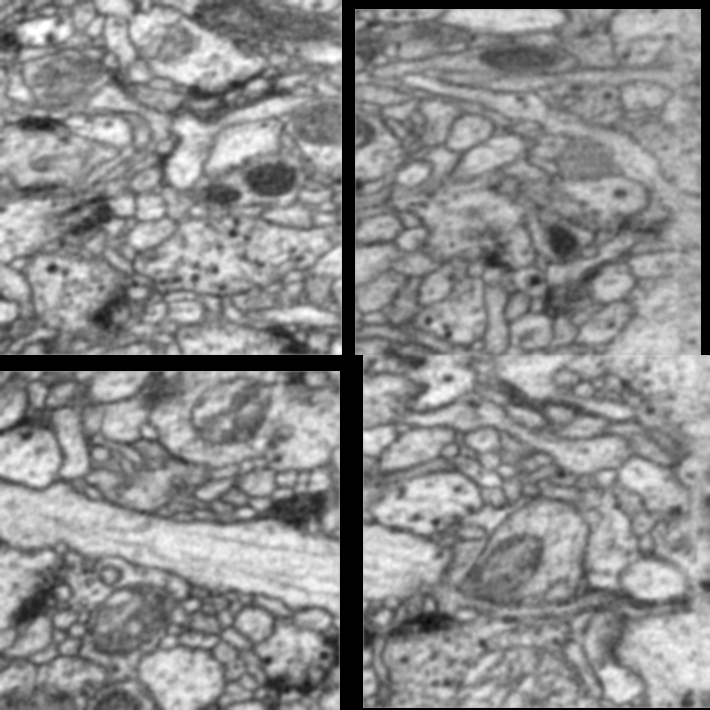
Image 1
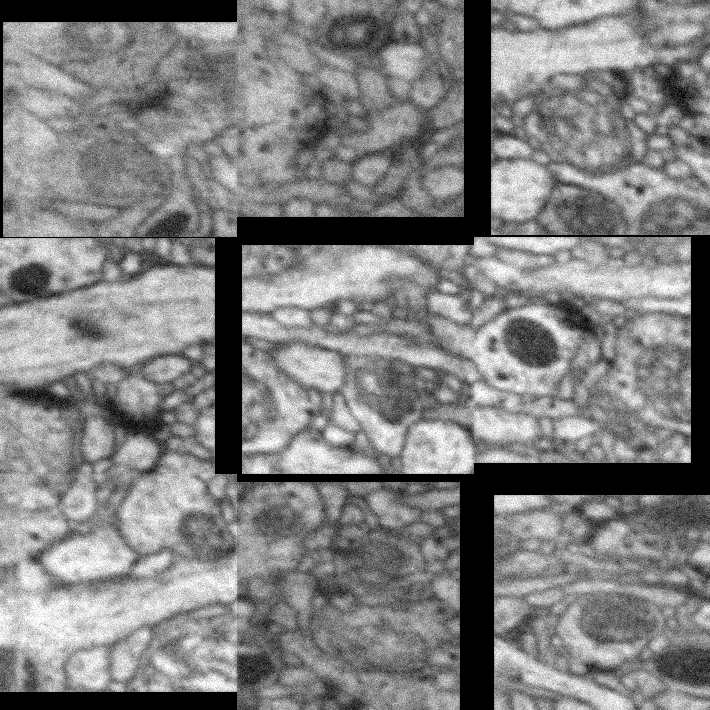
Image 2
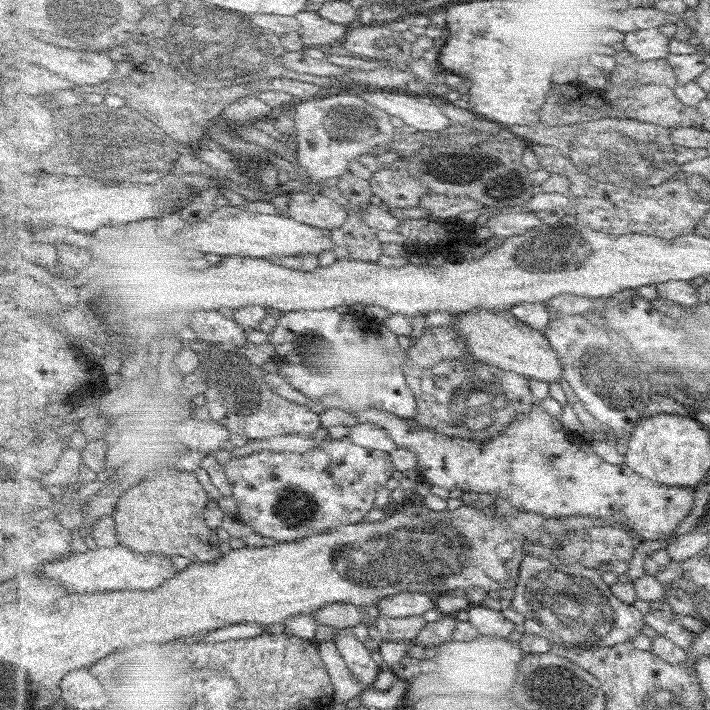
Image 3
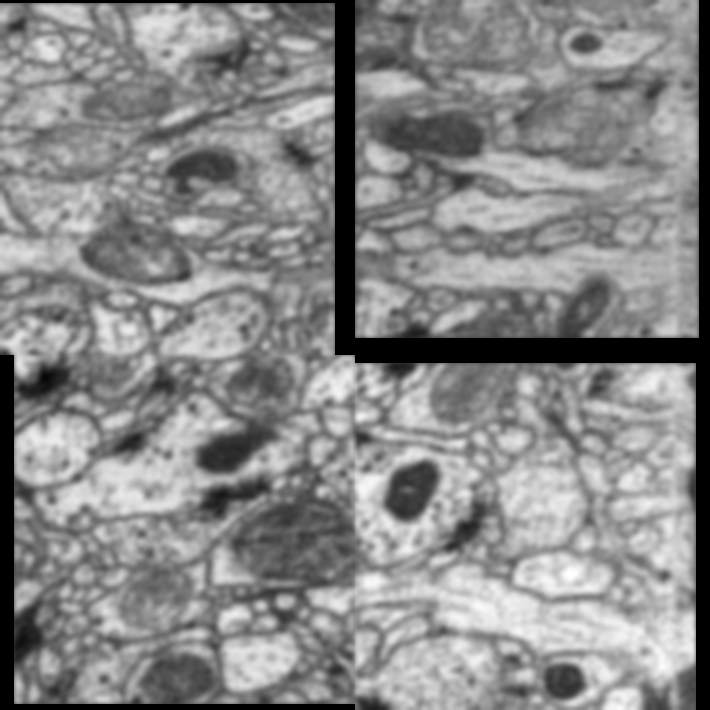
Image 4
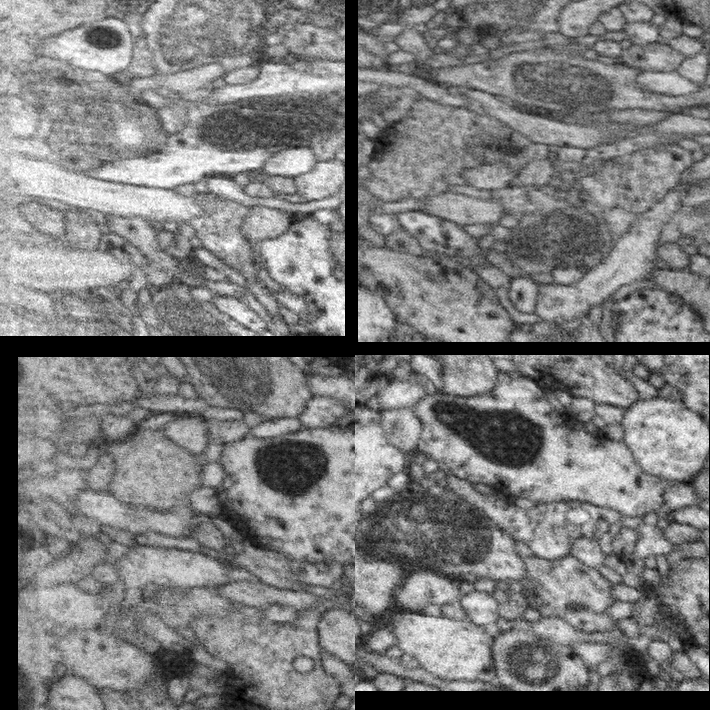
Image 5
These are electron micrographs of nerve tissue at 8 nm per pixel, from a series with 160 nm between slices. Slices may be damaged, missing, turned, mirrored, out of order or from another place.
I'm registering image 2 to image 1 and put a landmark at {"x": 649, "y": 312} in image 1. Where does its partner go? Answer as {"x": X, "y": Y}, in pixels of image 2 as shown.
{"x": 276, "y": 47}

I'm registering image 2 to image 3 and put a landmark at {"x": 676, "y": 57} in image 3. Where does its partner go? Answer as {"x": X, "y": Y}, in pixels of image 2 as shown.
{"x": 425, "y": 538}

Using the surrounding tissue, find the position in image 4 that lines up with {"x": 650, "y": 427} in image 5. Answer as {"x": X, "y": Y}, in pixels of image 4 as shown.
{"x": 71, "y": 441}

